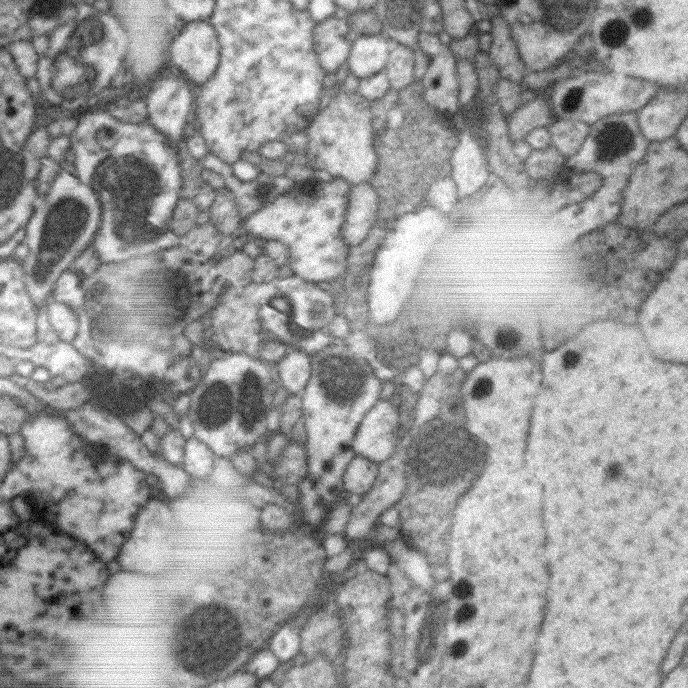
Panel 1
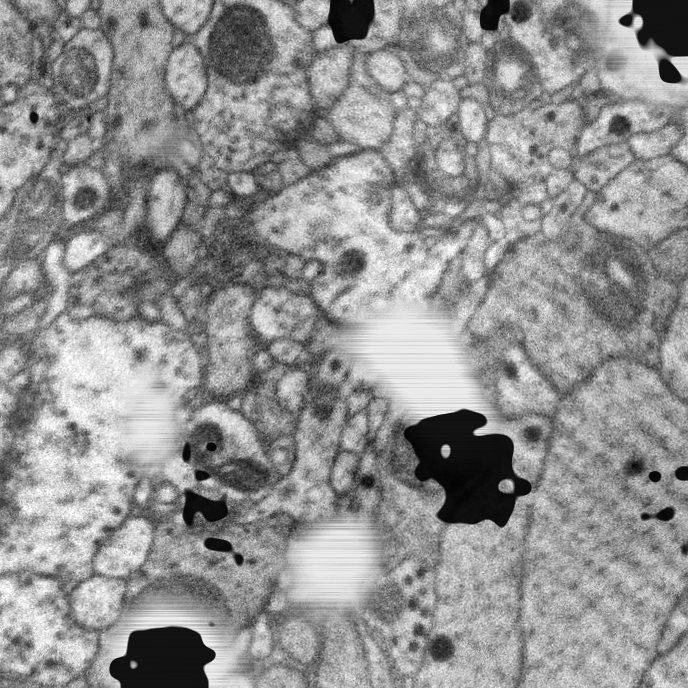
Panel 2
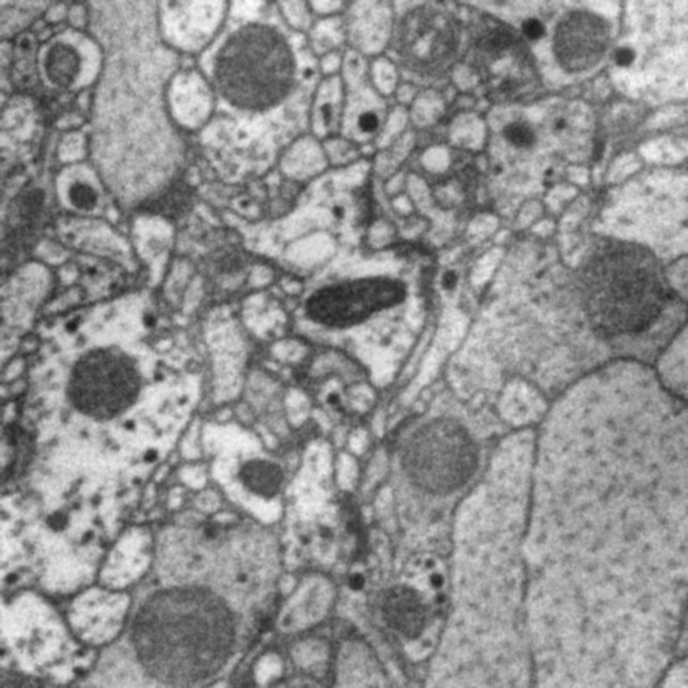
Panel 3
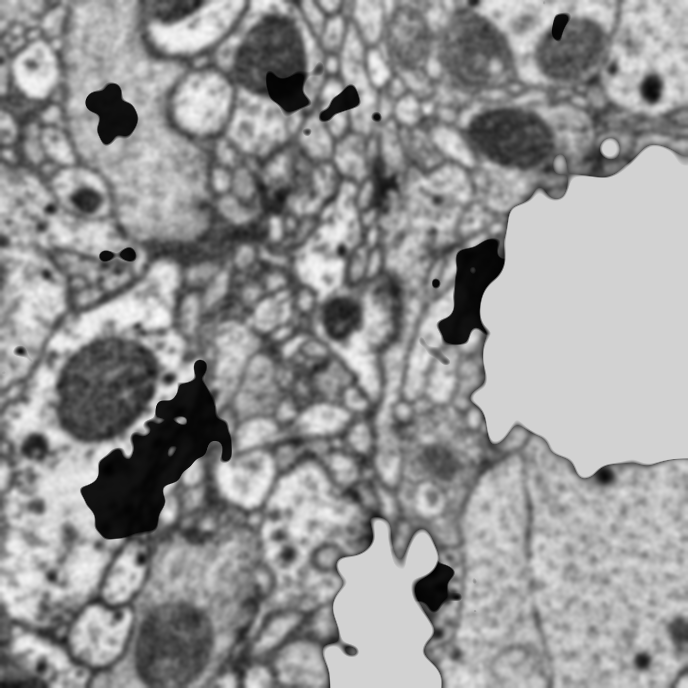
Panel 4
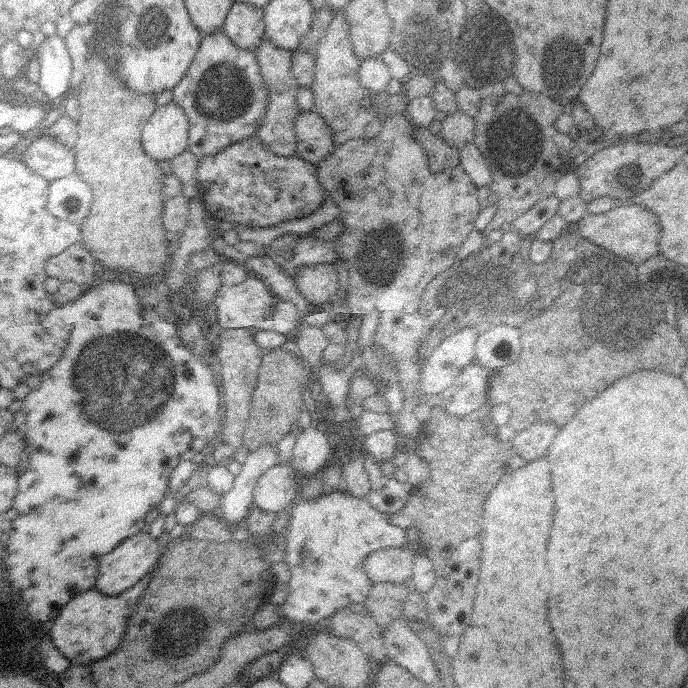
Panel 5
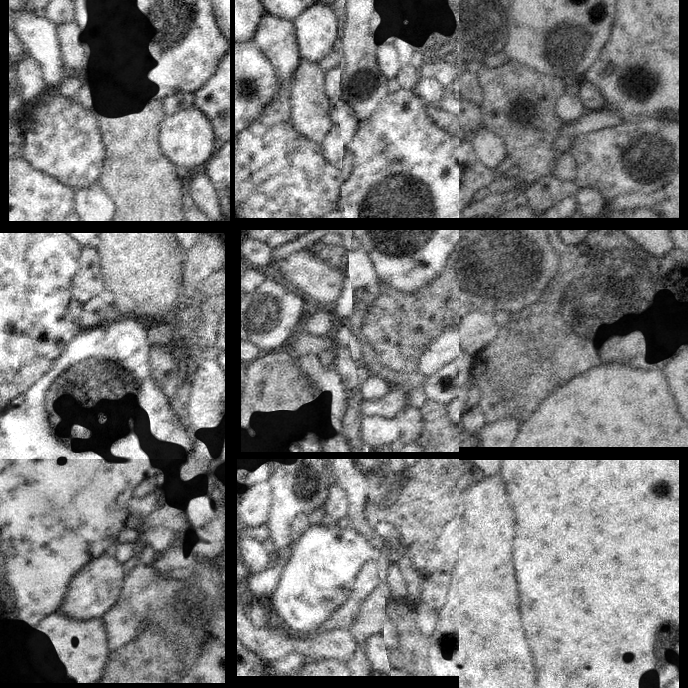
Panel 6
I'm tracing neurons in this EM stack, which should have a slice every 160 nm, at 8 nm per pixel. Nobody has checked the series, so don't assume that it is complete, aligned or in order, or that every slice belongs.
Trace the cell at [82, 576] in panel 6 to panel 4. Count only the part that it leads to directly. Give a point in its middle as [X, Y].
[128, 573]

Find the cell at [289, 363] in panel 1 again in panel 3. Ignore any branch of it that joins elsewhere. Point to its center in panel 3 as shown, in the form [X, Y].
[298, 400]

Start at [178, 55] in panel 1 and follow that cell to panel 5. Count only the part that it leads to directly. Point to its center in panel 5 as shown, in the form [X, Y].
[166, 136]

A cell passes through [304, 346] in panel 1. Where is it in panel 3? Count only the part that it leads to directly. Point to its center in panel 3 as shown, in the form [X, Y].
[266, 319]

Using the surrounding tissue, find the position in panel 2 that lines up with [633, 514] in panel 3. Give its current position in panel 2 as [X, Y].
[635, 527]

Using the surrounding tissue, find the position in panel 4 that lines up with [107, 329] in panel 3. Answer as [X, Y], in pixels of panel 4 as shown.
[114, 332]

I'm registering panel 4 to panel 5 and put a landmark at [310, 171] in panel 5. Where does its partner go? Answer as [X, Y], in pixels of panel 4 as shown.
[336, 163]

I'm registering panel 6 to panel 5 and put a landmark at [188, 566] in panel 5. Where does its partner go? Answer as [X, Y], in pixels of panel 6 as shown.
[170, 584]

